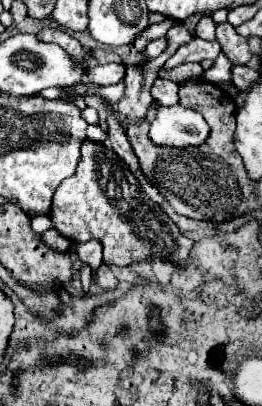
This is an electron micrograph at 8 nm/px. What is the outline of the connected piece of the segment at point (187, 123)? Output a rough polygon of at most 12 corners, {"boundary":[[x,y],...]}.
{"boundary":[[156,106],[150,140],[164,148],[198,148],[210,126],[202,114]]}

